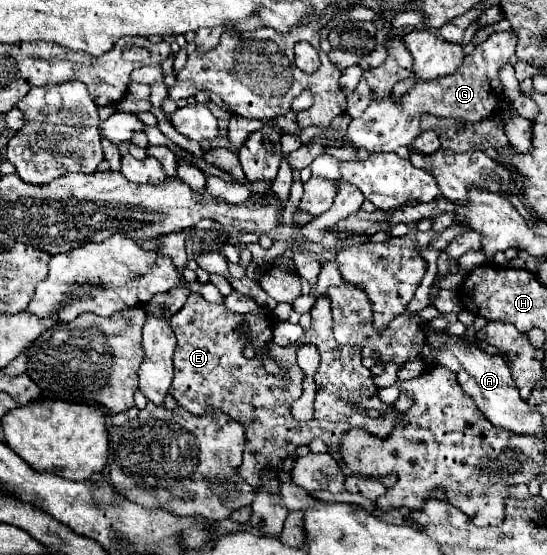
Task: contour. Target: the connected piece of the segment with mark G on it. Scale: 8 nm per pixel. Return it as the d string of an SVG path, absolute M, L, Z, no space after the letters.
M512 31L492 33L482 45L474 49L472 55L466 55L462 67L450 75L436 81L416 79L416 87L402 97L402 103L396 105L392 99L372 103L360 119L352 119L348 127L348 139L358 147L364 147L368 153L390 153L402 145L410 145L419 135L418 117L422 113L432 113L436 117L452 117L464 123L478 123L496 113L498 101L504 99L504 87L498 77L500 69L510 61L516 47L516 35Z

